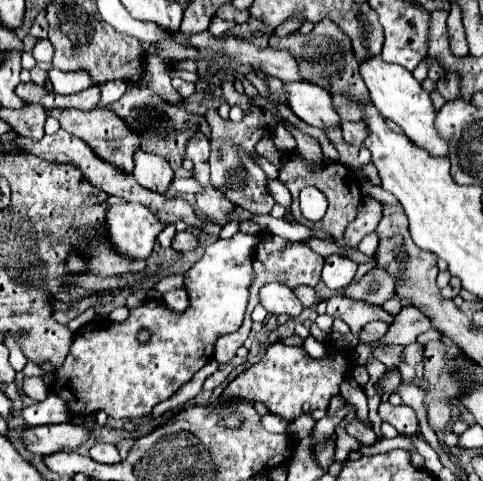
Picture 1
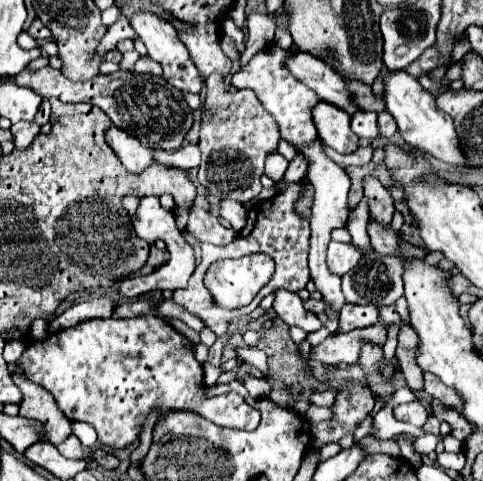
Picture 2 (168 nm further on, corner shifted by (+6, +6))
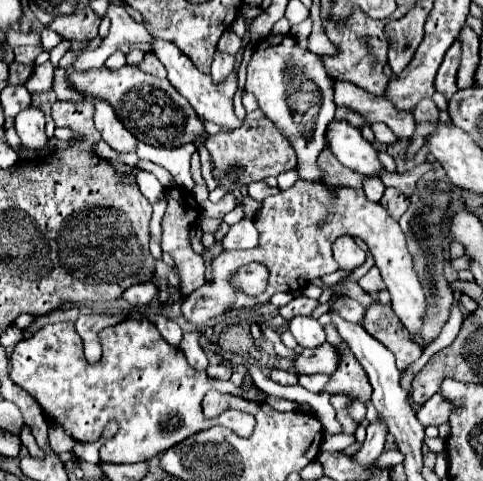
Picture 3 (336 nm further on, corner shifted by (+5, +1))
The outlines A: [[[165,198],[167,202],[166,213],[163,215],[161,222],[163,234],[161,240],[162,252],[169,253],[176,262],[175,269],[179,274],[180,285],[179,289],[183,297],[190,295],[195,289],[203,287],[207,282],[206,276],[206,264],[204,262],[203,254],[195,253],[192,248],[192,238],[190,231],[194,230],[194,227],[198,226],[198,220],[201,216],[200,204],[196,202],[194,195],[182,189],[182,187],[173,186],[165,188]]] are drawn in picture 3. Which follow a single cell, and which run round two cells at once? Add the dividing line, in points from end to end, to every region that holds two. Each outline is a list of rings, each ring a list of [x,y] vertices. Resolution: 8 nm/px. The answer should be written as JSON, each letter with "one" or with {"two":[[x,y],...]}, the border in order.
{"A":"one"}

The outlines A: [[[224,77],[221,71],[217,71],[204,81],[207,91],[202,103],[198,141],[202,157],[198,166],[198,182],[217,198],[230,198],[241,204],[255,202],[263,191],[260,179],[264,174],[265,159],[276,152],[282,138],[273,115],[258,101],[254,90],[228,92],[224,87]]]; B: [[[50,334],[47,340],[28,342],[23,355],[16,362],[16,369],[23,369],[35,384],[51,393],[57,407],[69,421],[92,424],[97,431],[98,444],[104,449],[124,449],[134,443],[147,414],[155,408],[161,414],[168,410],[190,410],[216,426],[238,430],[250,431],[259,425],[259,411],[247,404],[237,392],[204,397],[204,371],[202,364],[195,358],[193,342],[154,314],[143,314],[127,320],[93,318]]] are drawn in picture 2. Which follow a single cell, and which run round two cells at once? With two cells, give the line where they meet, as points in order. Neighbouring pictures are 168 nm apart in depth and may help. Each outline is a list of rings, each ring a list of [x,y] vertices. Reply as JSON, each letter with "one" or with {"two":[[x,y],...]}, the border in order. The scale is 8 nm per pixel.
{"A":"one","B":"one"}

